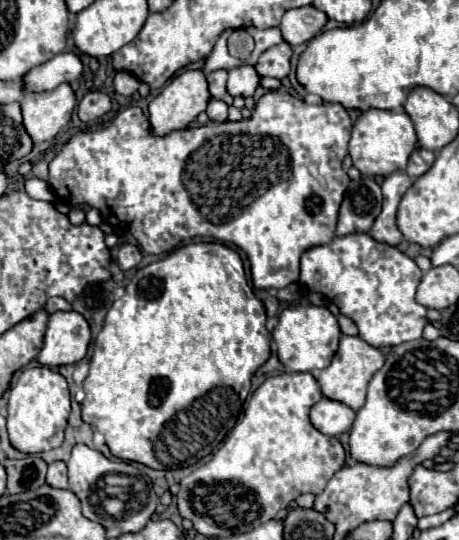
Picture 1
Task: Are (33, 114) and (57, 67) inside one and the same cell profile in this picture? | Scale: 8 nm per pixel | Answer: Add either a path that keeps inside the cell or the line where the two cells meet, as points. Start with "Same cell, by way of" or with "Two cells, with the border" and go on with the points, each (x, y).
Two cells, with the border (25, 93), (52, 91), (54, 90), (54, 88), (60, 86), (60, 84), (65, 83), (71, 83), (73, 85)

